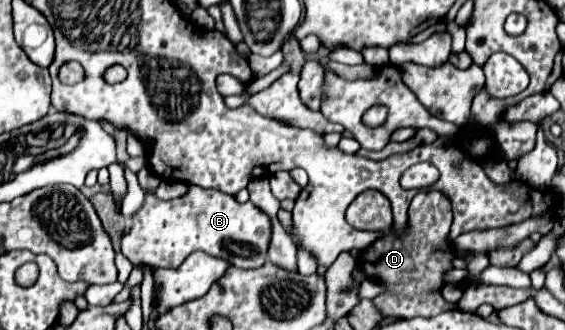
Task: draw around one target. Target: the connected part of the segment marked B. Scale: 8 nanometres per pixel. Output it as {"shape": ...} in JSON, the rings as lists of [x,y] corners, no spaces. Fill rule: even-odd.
{"shape":[[[189,185],[189,191],[171,201],[159,201],[145,191],[145,203],[133,217],[131,231],[123,237],[121,251],[133,263],[149,263],[153,267],[179,267],[189,253],[203,251],[211,257],[229,261],[241,269],[257,269],[269,259],[271,217],[251,201],[239,203],[233,195],[217,189],[201,189]]]}

